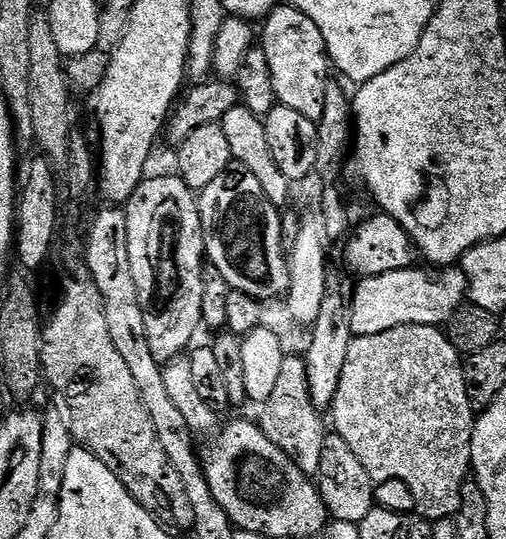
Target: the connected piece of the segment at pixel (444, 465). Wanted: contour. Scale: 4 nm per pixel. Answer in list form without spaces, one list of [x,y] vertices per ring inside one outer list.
[[[401,326],[400,328],[388,328],[388,332],[376,332],[376,336],[356,336],[348,344],[348,356],[344,360],[344,372],[340,372],[340,388],[336,388],[334,402],[330,405],[328,411],[329,417],[334,417],[334,426],[332,426],[333,433],[341,436],[341,438],[350,445],[352,452],[356,452],[356,457],[360,460],[360,464],[364,464],[364,468],[368,468],[368,476],[372,476],[374,483],[377,484],[384,480],[404,480],[404,484],[408,484],[412,488],[412,496],[414,497],[415,503],[417,503],[417,513],[426,520],[453,518],[460,508],[462,485],[468,481],[472,474],[470,457],[472,456],[472,432],[474,431],[474,424],[476,421],[476,410],[475,407],[470,404],[470,387],[466,384],[466,370],[464,369],[464,365],[462,366],[462,361],[464,361],[463,355],[458,352],[453,344],[451,344],[447,335],[436,326]]]

